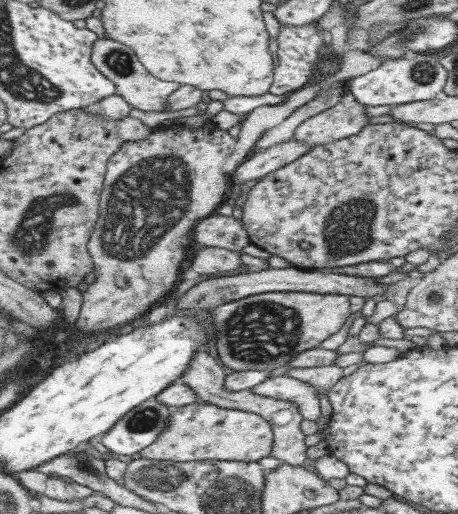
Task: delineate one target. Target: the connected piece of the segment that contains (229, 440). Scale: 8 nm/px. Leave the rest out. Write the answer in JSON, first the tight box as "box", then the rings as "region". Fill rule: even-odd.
{"box":[142,402,279,462],"region":[[[207,402],[195,403],[185,407],[176,408],[173,418],[169,420],[163,434],[151,446],[142,450],[143,458],[160,461],[191,462],[198,461],[245,461],[255,462],[267,456],[273,456],[274,444],[279,440],[274,433],[274,426],[265,417],[243,409],[221,408],[221,406]]]}

